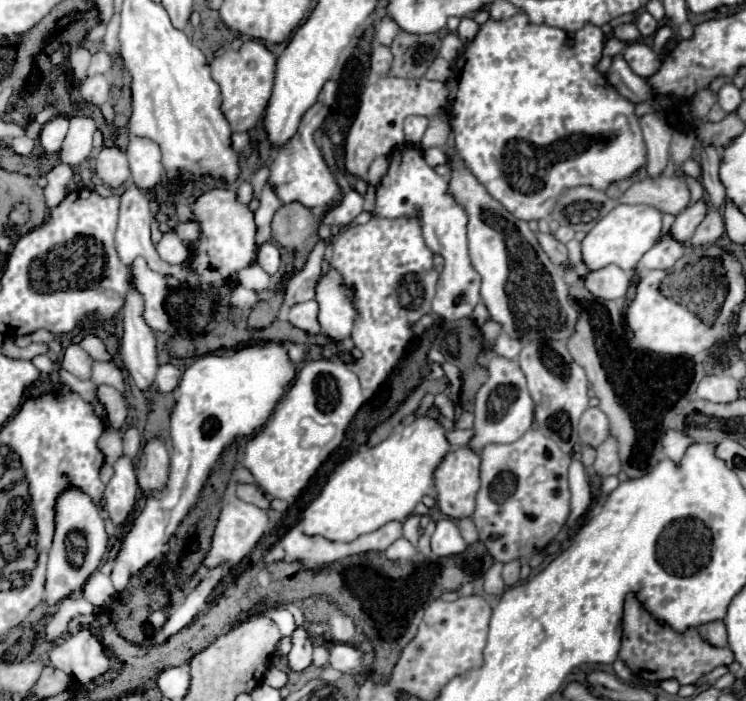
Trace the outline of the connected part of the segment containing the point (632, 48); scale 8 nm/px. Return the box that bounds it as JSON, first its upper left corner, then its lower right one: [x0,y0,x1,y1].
[624,43,662,79]

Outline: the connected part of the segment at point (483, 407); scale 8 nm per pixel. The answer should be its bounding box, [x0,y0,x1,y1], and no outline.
[470,357,534,451]

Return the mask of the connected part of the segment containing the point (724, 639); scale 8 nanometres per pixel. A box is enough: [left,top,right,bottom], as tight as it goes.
[698,621,728,647]

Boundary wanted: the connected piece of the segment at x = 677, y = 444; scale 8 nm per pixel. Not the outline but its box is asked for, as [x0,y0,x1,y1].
[662,429,694,463]

